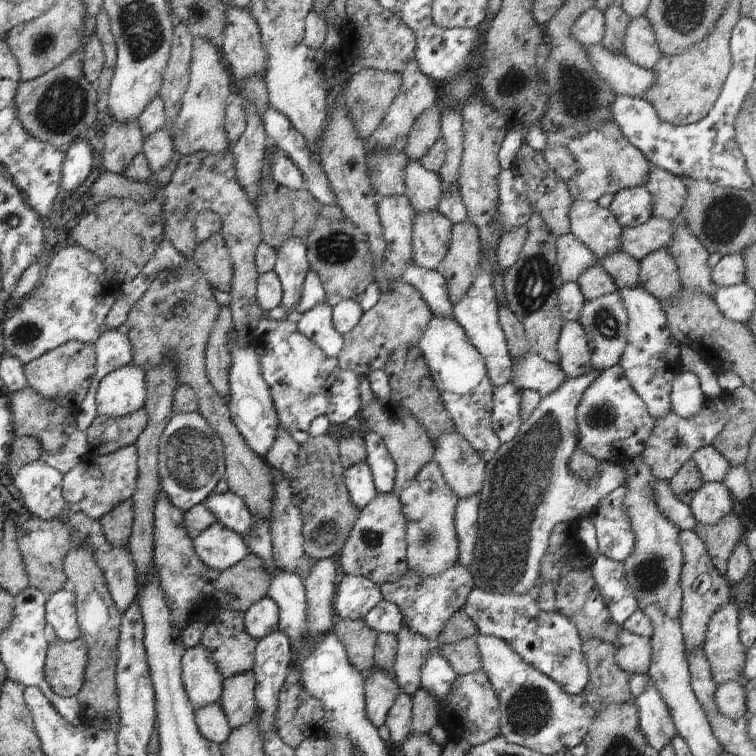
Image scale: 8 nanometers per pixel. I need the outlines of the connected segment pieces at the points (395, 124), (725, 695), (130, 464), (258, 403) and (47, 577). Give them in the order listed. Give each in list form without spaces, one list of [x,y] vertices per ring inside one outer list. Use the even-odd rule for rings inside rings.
[[[415,58],[408,60],[406,68],[402,70],[400,76],[400,92],[398,96],[394,98],[394,102],[390,104],[390,108],[386,112],[380,127],[366,140],[366,149],[372,146],[374,150],[394,150],[394,152],[403,152],[407,146],[408,134],[416,122],[416,118],[421,116],[428,108],[432,108],[437,103],[440,103],[440,99],[436,96],[436,90],[434,89],[434,82],[430,79],[418,66]]]
[[[730,680],[724,684],[717,684],[714,702],[716,702],[720,714],[727,718],[736,719],[749,715],[745,691],[740,680]]]
[[[135,445],[120,448],[108,455],[87,453],[70,472],[63,475],[63,498],[75,511],[100,520],[118,504],[130,500],[137,486],[137,450]]]
[[[232,330],[228,334],[230,342],[228,342],[228,348],[232,354],[232,365],[229,373],[229,386],[230,386],[230,400],[228,401],[228,409],[232,422],[236,426],[238,432],[248,448],[254,452],[261,459],[265,459],[270,446],[274,444],[276,440],[276,428],[278,425],[278,418],[268,384],[264,382],[262,377],[262,366],[260,366],[260,358],[256,354],[256,350],[249,344],[240,346],[238,340],[236,340],[236,332]]]
[[[29,515],[26,519],[19,520],[17,540],[28,574],[29,587],[40,590],[46,598],[63,590],[67,580],[63,570],[64,558],[72,547],[68,526],[56,519],[44,521]]]

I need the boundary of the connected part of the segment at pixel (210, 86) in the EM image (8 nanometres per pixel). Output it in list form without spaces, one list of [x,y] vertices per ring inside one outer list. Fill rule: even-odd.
[[[202,36],[192,38],[192,61],[186,93],[182,96],[182,108],[172,126],[173,149],[186,155],[192,152],[210,152],[220,154],[232,147],[226,136],[225,111],[226,99],[234,90],[235,81],[228,68],[222,64],[220,54],[213,43]]]

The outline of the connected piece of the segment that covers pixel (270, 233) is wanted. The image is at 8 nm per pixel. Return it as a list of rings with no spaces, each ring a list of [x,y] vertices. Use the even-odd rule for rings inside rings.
[[[269,142],[266,152],[264,152],[260,196],[256,198],[255,207],[259,217],[262,241],[271,248],[278,250],[290,238],[299,238],[302,243],[305,243],[310,230],[315,226],[316,218],[318,218],[318,210],[320,210],[322,205],[306,189],[290,190],[281,186],[272,178],[270,166],[272,166],[274,151],[274,144]]]

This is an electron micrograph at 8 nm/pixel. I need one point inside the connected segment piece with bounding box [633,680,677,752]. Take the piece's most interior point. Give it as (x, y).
(655, 721)

